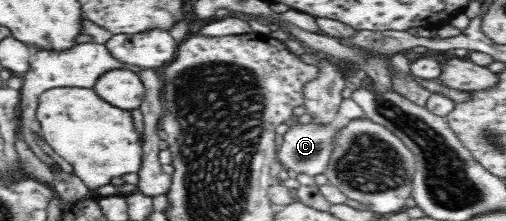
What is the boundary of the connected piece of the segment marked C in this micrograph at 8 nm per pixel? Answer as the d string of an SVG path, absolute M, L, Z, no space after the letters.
M296 119L290 122L290 129L284 134L283 143L279 145L279 161L288 171L305 173L309 176L323 174L333 151L333 141L341 127L340 121L317 126L301 125Z

